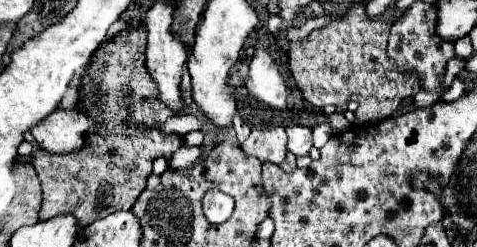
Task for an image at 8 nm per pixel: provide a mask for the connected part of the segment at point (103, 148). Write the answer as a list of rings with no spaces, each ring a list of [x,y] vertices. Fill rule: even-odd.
[[[128,26],[126,30],[114,34],[110,40],[102,42],[92,56],[92,62],[86,68],[82,84],[78,88],[78,100],[88,118],[94,122],[94,130],[86,134],[86,146],[82,150],[74,150],[74,154],[50,154],[48,150],[34,150],[30,162],[38,170],[42,180],[42,210],[40,220],[54,218],[58,214],[74,214],[82,226],[88,226],[94,220],[104,218],[106,214],[118,210],[130,210],[142,190],[146,188],[146,178],[152,172],[152,162],[156,158],[170,160],[172,154],[182,148],[182,134],[164,134],[160,126],[172,116],[188,114],[188,104],[182,98],[182,114],[170,114],[162,102],[154,98],[154,78],[146,68],[146,28],[144,26]],[[102,126],[118,126],[122,134],[102,134]]]

